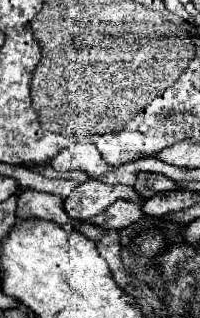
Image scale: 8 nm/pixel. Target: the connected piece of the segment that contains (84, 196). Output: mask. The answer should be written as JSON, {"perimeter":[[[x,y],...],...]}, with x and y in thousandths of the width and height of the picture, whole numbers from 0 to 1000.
{"perimeter":[[[435,569],[395,582],[365,613],[325,632],[325,657],[345,682],[435,695],[505,664],[525,664],[555,638],[585,626],[655,626],[655,632],[705,632],[685,601],[635,582],[535,582],[495,569]]]}

